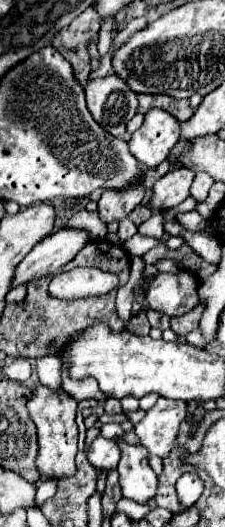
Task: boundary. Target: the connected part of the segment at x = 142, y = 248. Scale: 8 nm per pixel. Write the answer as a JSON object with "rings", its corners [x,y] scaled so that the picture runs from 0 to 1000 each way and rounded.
{"rings":[[[600,444],[582,455],[556,459],[556,474],[573,482],[609,482],[609,486],[636,486],[636,478],[662,478],[671,471],[689,471],[707,463],[707,455],[689,452],[653,452],[653,448],[627,448],[627,444]]]}

